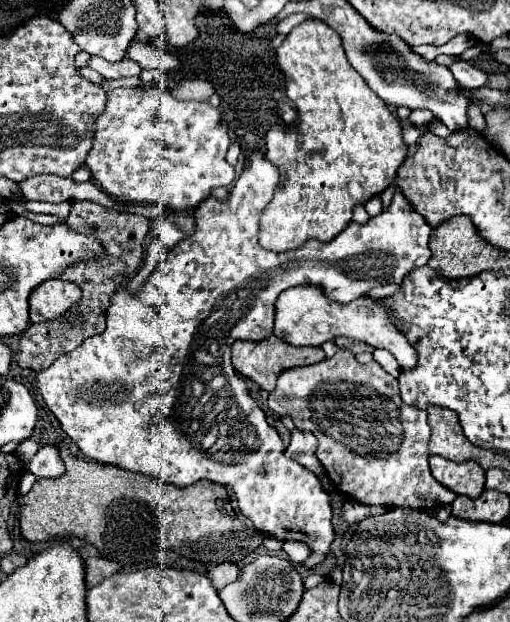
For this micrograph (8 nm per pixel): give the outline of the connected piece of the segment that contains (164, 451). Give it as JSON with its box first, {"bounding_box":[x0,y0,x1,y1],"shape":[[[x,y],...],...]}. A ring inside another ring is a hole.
{"bounding_box":[36,150,432,568],"shape":[[[256,150],[250,154],[246,168],[242,170],[240,178],[236,180],[232,194],[226,202],[218,202],[216,198],[208,198],[204,200],[196,212],[194,212],[194,234],[182,238],[166,256],[164,260],[158,262],[158,266],[154,268],[154,272],[150,274],[150,278],[144,282],[142,290],[138,292],[138,296],[130,296],[126,290],[118,290],[114,292],[114,298],[110,302],[108,314],[106,314],[106,330],[102,334],[96,334],[92,338],[86,338],[82,342],[82,346],[78,346],[76,350],[60,356],[50,368],[38,372],[36,382],[38,382],[38,390],[44,398],[44,402],[48,404],[48,408],[52,410],[52,414],[60,420],[62,430],[74,440],[74,444],[80,448],[80,452],[100,464],[110,464],[110,466],[118,466],[122,470],[132,470],[132,472],[140,472],[140,474],[148,474],[154,478],[160,478],[162,482],[174,484],[174,486],[190,486],[198,480],[210,480],[216,484],[226,484],[234,490],[236,498],[238,498],[238,506],[240,512],[252,520],[252,524],[260,530],[260,532],[268,532],[274,534],[280,540],[300,540],[304,544],[308,544],[308,548],[312,550],[312,556],[304,562],[306,568],[314,568],[316,564],[320,564],[324,560],[324,556],[330,552],[330,544],[334,540],[334,524],[332,524],[332,508],[330,508],[330,498],[326,494],[326,490],[322,488],[320,480],[306,470],[304,466],[300,466],[298,462],[294,462],[292,458],[284,456],[284,442],[278,436],[278,432],[266,422],[264,412],[260,410],[260,406],[256,404],[256,400],[248,394],[246,382],[244,378],[234,370],[232,362],[230,362],[230,346],[234,340],[264,340],[272,334],[272,326],[274,326],[274,312],[276,312],[276,298],[280,296],[280,292],[292,288],[292,286],[300,286],[300,284],[322,284],[322,288],[326,288],[326,294],[332,300],[338,302],[350,302],[362,294],[366,294],[368,290],[382,286],[382,284],[398,284],[406,278],[406,274],[410,274],[414,268],[418,266],[426,266],[430,260],[430,248],[428,248],[428,238],[432,228],[426,224],[426,220],[414,212],[414,208],[404,200],[404,196],[400,194],[400,190],[396,190],[396,196],[392,198],[390,206],[384,208],[384,212],[380,212],[378,216],[370,218],[366,224],[356,224],[350,222],[334,240],[326,242],[326,244],[318,244],[318,242],[306,242],[302,248],[294,250],[294,252],[268,252],[258,244],[258,220],[262,210],[266,208],[266,204],[272,200],[274,190],[280,182],[280,174],[278,168],[266,158],[264,152]],[[202,360],[222,360],[222,366],[210,366]]]}

